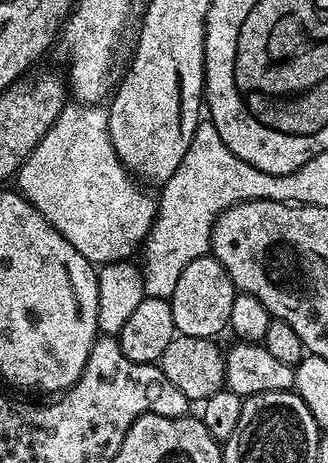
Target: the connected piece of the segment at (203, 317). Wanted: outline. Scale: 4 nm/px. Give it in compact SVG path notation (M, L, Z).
M211 254L190 261L190 265L182 269L182 277L178 277L178 289L174 289L170 300L177 332L203 339L216 337L220 330L224 331L229 326L237 294L238 288L233 285L232 278Z

